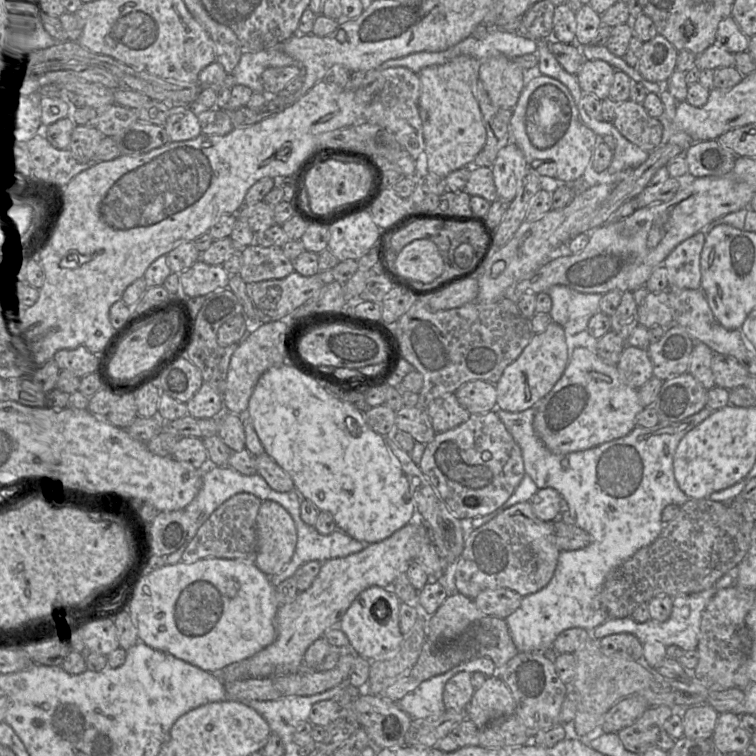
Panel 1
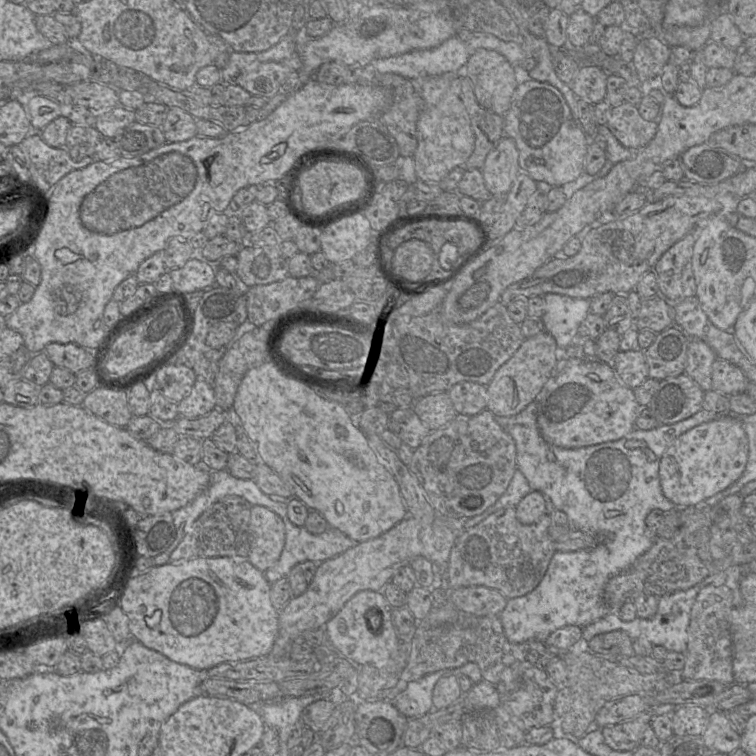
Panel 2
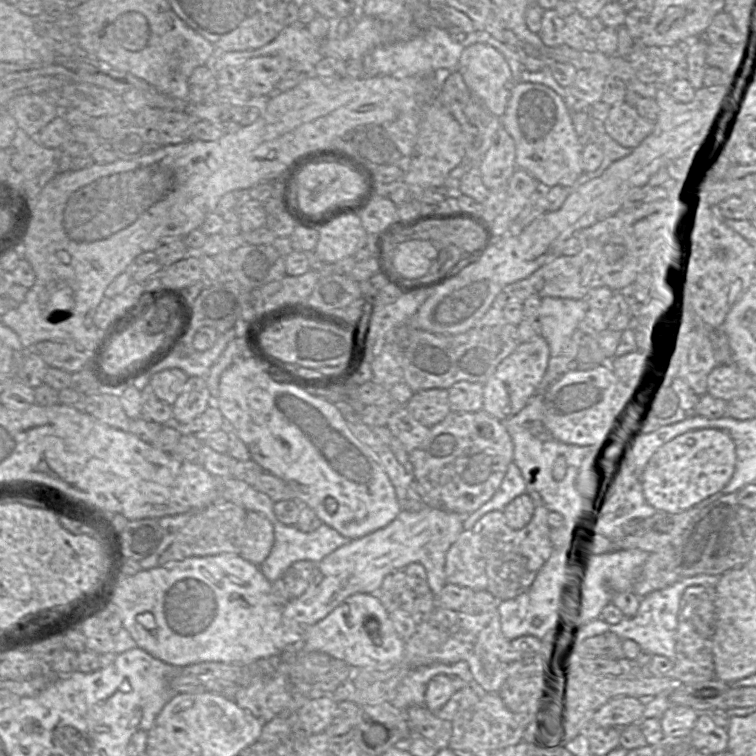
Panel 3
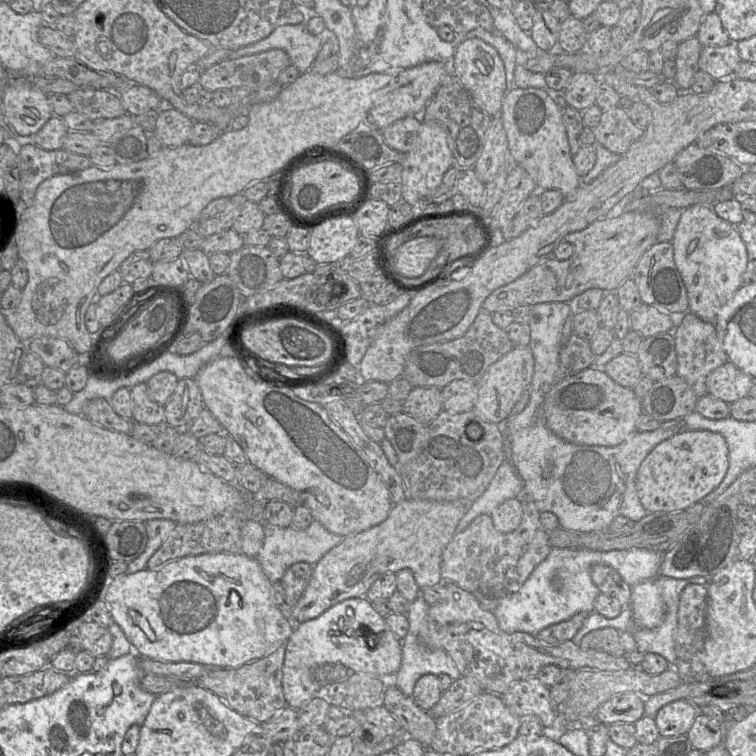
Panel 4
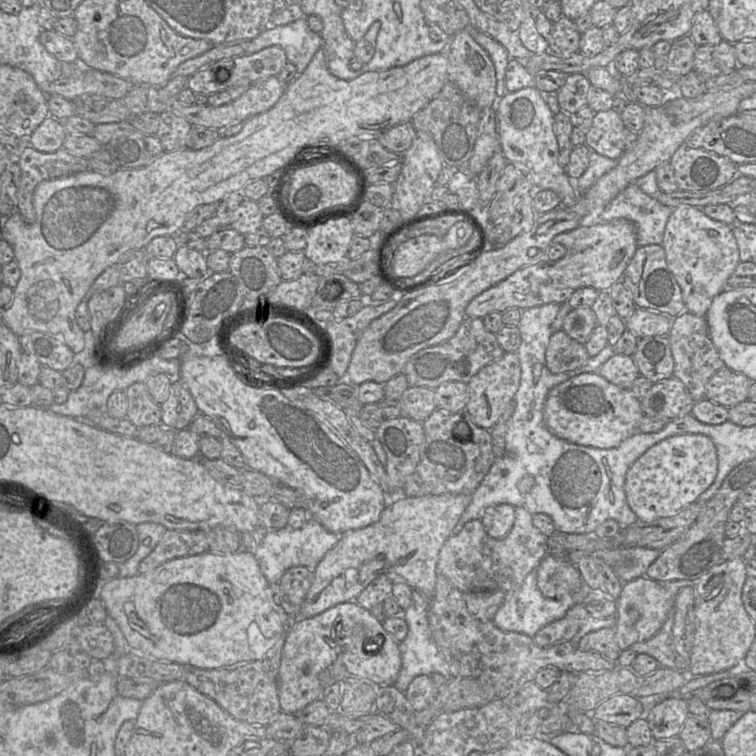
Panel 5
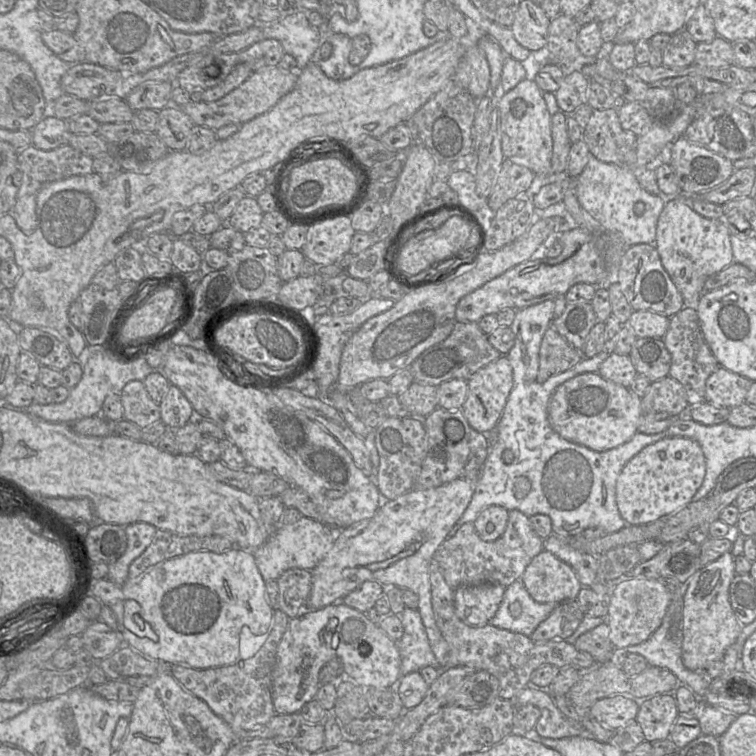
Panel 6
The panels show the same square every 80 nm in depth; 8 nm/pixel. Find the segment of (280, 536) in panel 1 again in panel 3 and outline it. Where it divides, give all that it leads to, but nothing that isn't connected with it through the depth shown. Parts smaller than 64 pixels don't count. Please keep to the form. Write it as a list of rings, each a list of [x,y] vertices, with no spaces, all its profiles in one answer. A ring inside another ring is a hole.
[[[247,511],[243,529],[243,546],[240,556],[260,566],[268,557],[274,544],[274,529],[262,514]]]

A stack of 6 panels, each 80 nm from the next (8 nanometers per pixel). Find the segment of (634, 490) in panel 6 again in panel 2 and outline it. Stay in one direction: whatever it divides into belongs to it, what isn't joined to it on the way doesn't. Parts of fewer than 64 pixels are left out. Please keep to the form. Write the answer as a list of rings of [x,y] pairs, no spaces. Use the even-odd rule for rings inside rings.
[[[722,414],[720,418],[702,423],[687,432],[680,435],[665,451],[663,454],[660,466],[659,466],[659,477],[661,482],[661,488],[663,494],[672,501],[677,507],[688,507],[695,506],[696,504],[705,501],[706,499],[714,496],[715,494],[725,490],[734,484],[743,474],[749,455],[749,442],[745,433],[743,423],[740,418],[732,414]]]

